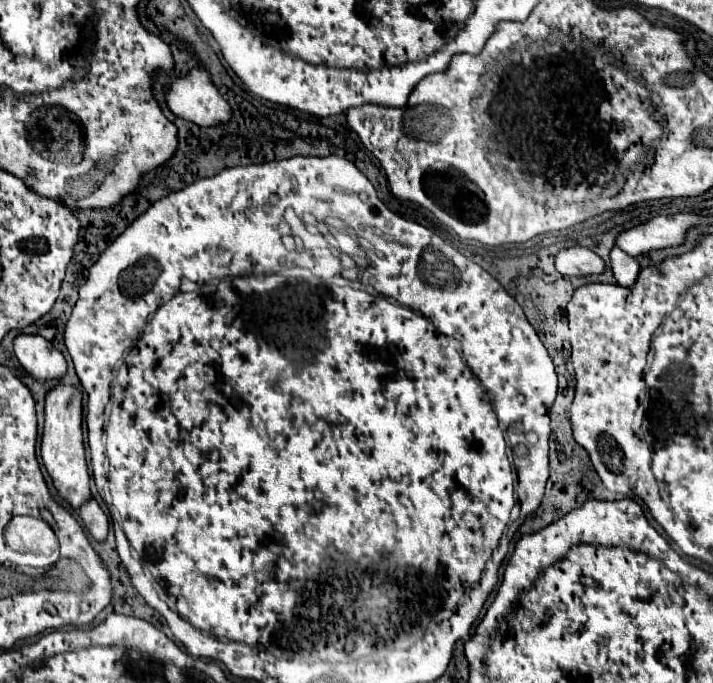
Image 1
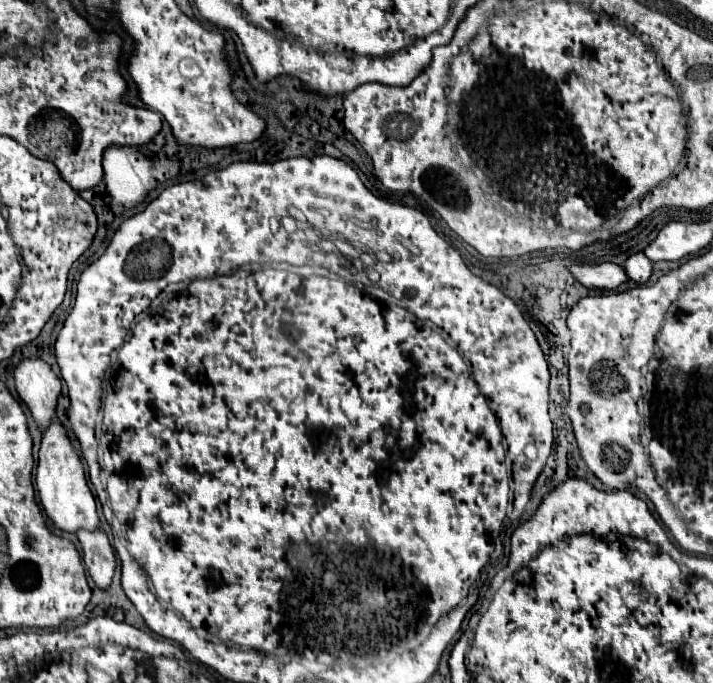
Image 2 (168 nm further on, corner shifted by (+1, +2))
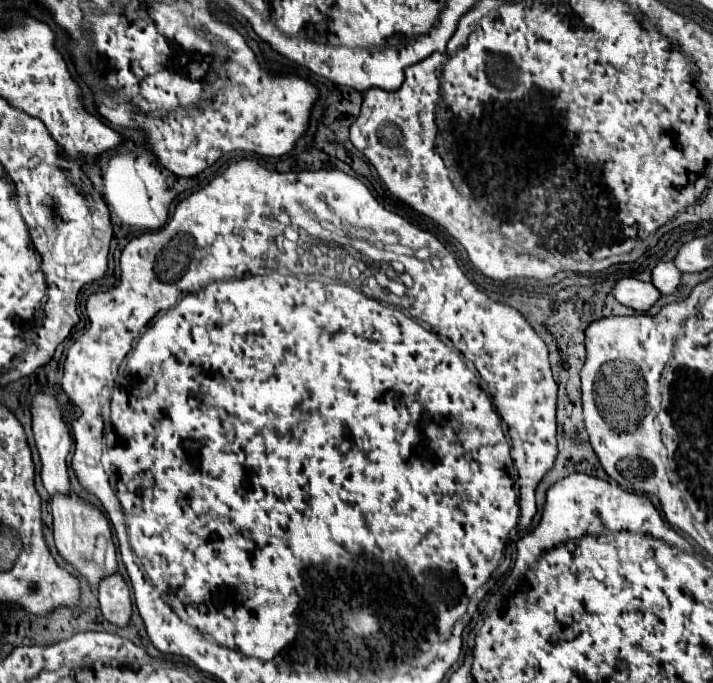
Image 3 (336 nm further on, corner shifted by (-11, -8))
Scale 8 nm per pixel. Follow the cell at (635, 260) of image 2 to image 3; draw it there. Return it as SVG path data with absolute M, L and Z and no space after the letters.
M659 263L653 273L651 273L651 283L663 293L663 295L669 295L677 289L679 285L679 279L681 279L681 271L675 269L673 263Z

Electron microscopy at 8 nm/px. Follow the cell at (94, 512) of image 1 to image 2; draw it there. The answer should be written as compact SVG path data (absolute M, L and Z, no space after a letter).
M101 529L95 533L79 531L77 539L81 543L83 563L89 577L99 589L109 589L117 561L115 561L115 553L113 553L113 547L109 545L107 535Z

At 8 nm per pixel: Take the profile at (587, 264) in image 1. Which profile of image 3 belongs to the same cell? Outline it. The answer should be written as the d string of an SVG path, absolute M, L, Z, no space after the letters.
M635 277L619 279L611 293L621 305L627 305L635 311L647 311L661 297L661 293L651 283L639 281Z

